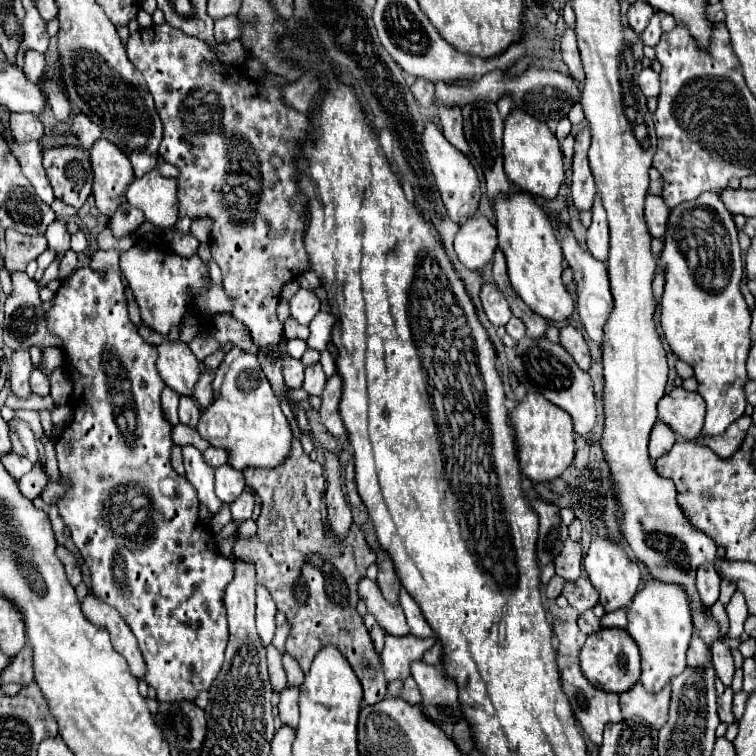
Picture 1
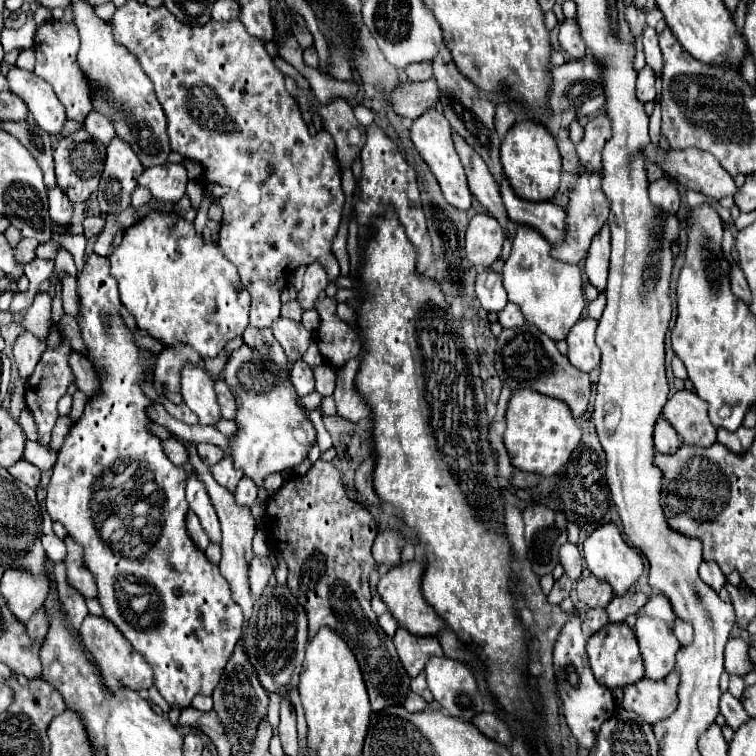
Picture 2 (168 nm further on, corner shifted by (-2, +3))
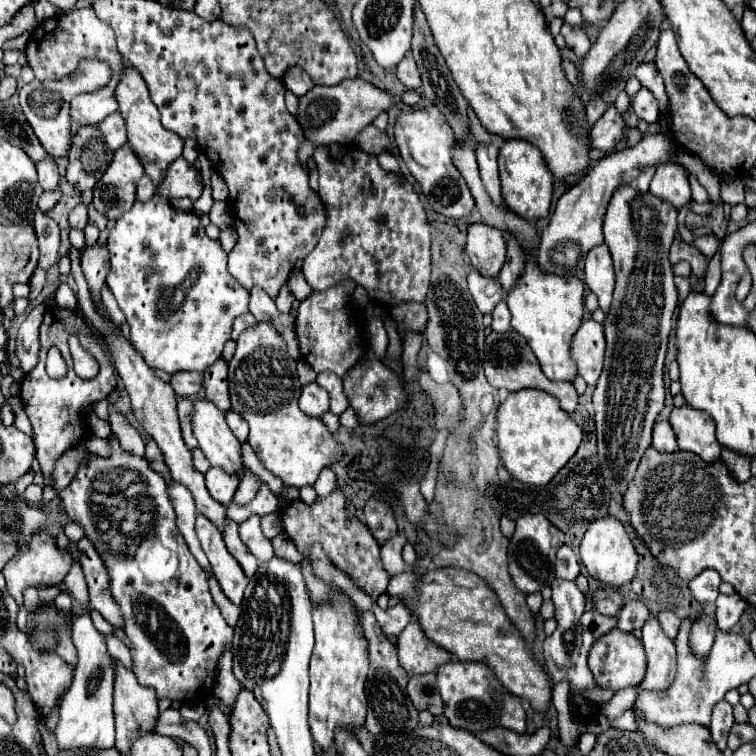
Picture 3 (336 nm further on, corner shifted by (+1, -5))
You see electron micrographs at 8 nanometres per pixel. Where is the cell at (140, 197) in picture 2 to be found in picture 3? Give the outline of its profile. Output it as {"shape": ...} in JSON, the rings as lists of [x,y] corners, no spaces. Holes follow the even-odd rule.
{"shape":[[[143,175],[141,179],[139,179],[139,183],[137,183],[137,199],[141,199],[141,201],[145,201],[145,199],[149,199],[149,197],[153,197],[155,195],[155,185],[153,185],[153,181],[147,177],[147,175]]]}

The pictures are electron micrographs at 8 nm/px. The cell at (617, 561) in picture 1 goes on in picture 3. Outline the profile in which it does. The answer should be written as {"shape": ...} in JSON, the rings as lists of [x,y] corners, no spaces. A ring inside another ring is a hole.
{"shape":[[[605,515],[591,523],[587,533],[581,541],[581,561],[585,563],[591,577],[613,585],[613,587],[625,587],[631,583],[635,571],[637,571],[637,551],[619,519],[613,515]]]}

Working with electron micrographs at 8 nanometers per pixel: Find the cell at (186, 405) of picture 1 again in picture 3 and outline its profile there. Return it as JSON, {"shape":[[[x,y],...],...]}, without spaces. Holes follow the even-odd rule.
{"shape":[[[179,399],[177,403],[177,413],[179,413],[179,423],[181,423],[181,435],[183,441],[189,449],[197,447],[197,439],[193,437],[193,429],[191,429],[191,415],[193,415],[193,399]]]}

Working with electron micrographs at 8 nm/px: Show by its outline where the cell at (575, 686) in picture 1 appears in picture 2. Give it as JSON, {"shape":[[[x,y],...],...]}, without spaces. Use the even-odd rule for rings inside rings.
{"shape":[[[572,619],[570,623],[566,623],[562,633],[558,635],[556,645],[554,645],[554,669],[556,669],[558,693],[560,693],[560,699],[564,705],[566,723],[570,725],[576,741],[582,747],[592,749],[592,745],[596,743],[600,725],[608,717],[614,715],[616,701],[614,701],[612,691],[608,687],[600,685],[592,675],[592,669],[588,665],[588,655],[586,655],[586,637],[584,637],[580,619]]]}

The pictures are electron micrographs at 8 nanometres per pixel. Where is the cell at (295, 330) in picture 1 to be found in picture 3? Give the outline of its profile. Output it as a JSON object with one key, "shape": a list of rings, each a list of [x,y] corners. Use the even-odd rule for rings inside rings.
{"shape":[[[283,285],[281,287],[281,293],[277,295],[277,299],[275,299],[275,303],[277,303],[277,309],[281,311],[281,313],[289,313],[291,311],[291,303],[293,303],[293,293],[289,291],[289,287],[287,285]]]}

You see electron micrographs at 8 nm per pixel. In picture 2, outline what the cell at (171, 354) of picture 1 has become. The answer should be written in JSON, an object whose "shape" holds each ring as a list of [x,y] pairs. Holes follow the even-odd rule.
{"shape":[[[184,365],[180,371],[184,403],[198,415],[200,423],[214,425],[220,419],[220,409],[214,393],[214,379],[200,365]]]}

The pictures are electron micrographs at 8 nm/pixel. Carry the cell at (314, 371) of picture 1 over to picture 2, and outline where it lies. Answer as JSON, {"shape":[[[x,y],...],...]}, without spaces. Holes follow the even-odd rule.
{"shape":[[[326,363],[314,367],[314,379],[316,379],[316,391],[326,397],[326,395],[332,395],[334,393],[334,385],[336,385],[336,375],[334,375],[334,369]]]}

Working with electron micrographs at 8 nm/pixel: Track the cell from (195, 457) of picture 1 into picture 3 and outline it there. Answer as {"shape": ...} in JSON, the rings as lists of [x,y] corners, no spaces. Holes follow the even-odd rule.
{"shape":[[[197,515],[197,537],[201,541],[201,547],[213,567],[213,573],[221,585],[221,591],[225,597],[241,605],[243,601],[243,591],[249,585],[249,579],[245,577],[245,571],[237,565],[237,559],[227,551],[217,527],[203,515]]]}

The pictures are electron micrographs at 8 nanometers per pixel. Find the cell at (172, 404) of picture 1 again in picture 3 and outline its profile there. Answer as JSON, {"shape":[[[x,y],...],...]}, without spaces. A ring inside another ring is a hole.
{"shape":[[[181,371],[181,373],[175,373],[171,377],[169,385],[173,387],[173,391],[179,397],[195,397],[203,389],[203,375],[201,373]]]}

